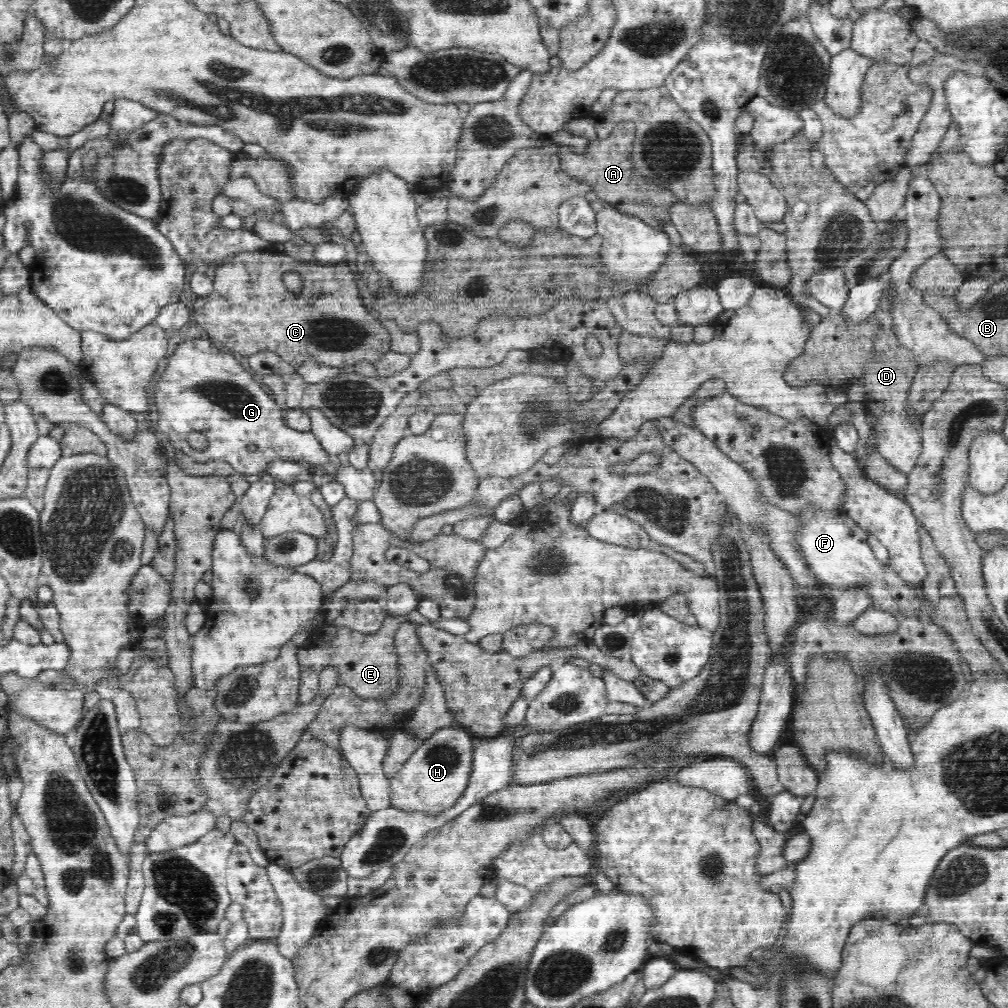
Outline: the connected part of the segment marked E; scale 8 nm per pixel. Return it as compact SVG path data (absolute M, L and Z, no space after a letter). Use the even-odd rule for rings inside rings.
M386 616L380 630L366 635L348 627L336 629L336 636L330 641L314 640L306 642L298 649L297 659L302 672L320 673L322 669L336 669L344 689L366 699L386 699L397 686L397 654L394 652L393 638L402 621L394 616Z

